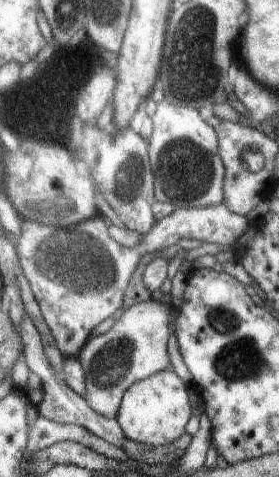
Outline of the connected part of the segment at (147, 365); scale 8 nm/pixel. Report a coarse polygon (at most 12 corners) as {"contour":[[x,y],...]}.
{"contour":[[174,309],[126,310],[80,356],[85,397],[117,418],[128,391],[172,365]]}

